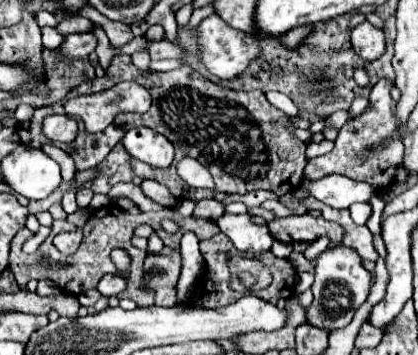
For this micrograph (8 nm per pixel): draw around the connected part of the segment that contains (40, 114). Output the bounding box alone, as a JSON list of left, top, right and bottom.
[16,105,56,147]

